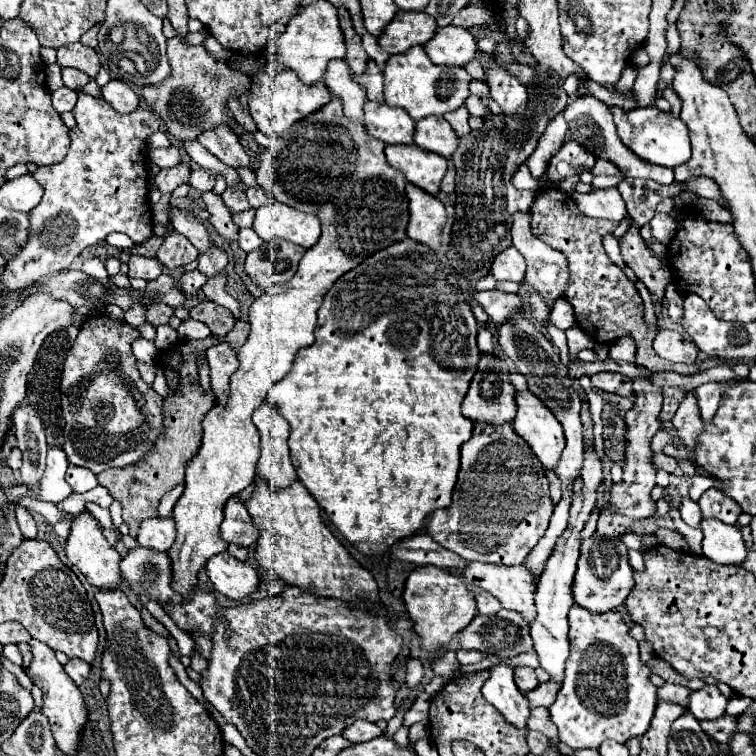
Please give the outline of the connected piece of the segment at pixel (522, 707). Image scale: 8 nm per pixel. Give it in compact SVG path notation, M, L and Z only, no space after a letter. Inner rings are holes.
M496 665L490 669L490 679L482 687L482 695L488 703L492 703L508 723L514 727L526 727L526 719L530 715L528 699L518 691L512 669L506 665Z

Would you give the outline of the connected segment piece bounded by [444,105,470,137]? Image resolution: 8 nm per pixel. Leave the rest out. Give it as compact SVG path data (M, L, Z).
M462 105L462 107L458 107L456 111L450 111L448 115L444 115L444 119L452 125L452 129L458 133L458 137L462 137L462 135L466 135L466 133L470 133L470 127L468 127L468 111L466 111L466 107Z

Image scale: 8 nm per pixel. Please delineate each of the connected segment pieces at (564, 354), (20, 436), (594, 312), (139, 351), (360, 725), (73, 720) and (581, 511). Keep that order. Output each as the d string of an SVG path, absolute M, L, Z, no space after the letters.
M551 322L546 330L553 344L560 351L560 360L562 361L562 364L569 368L570 357L565 332L556 328Z
M20 403L12 415L14 419L14 435L16 435L16 447L22 451L22 481L26 485L34 485L40 481L44 469L46 469L46 435L42 421L38 419L36 411Z
M542 189L536 193L530 211L530 229L552 249L564 253L568 261L568 289L562 297L572 305L578 327L600 345L612 345L620 337L632 337L636 345L634 363L646 367L650 373L674 371L680 375L694 375L700 369L700 363L692 365L674 365L666 359L660 359L652 349L652 339L656 337L658 327L648 327L644 321L644 301L638 295L634 283L624 275L624 271L614 265L602 245L602 239L618 227L618 223L606 219L592 219L580 213L576 203L572 203L572 195L562 189Z
M138 337L138 339L134 339L132 349L134 349L136 359L140 359L140 361L144 361L144 363L150 363L150 365L156 363L158 349L156 349L156 345L154 345L152 341L148 341L148 339L144 339L144 337Z
M356 721L352 727L348 727L342 737L346 737L348 741L352 743L364 743L364 741L370 741L374 737L380 737L380 729L376 723L368 723L368 721Z
M32 639L30 641L30 647L32 647L32 653L34 653L34 661L32 665L26 669L28 677L42 689L44 693L44 709L42 713L48 717L48 723L50 723L50 729L52 729L52 735L54 735L54 741L56 745L66 753L66 755L76 755L78 747L80 747L80 739L82 739L82 731L84 731L84 725L88 721L88 715L86 715L86 705L84 705L84 699L82 699L82 693L80 689L72 683L72 679L64 673L64 667L58 663L56 659L56 653L50 649L50 647L44 647L44 643Z
M584 441L584 463L580 469L580 477L584 481L582 485L582 495L572 497L570 505L570 517L568 517L568 527L566 531L558 537L552 555L546 559L546 567L542 571L542 577L538 581L538 591L534 595L536 607L538 607L538 617L530 625L530 635L534 639L534 649L540 657L540 665L550 673L552 681L562 683L564 681L564 663L568 659L568 611L574 605L572 601L572 579L576 573L576 561L580 555L580 531L590 519L590 513L596 507L596 489L602 483L602 465L600 457L596 455L596 447L588 445Z

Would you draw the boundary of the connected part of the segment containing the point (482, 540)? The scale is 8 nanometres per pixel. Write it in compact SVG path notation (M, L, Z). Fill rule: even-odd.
M486 423L474 425L474 435L462 447L462 467L452 499L454 503L448 509L438 509L430 515L426 531L432 535L432 539L436 539L436 543L456 551L456 555L462 559L496 565L522 565L526 555L544 537L554 511L554 501L550 499L548 479L542 463L536 459L536 455L532 455L528 443L516 435L508 423L496 429Z

